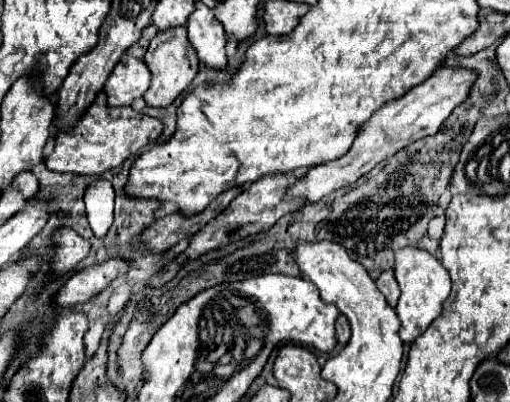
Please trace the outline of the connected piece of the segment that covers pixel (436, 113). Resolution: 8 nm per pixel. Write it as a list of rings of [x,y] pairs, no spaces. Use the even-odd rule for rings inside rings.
[[[439,66],[425,82],[409,88],[403,94],[403,98],[395,98],[393,102],[383,104],[371,116],[371,120],[365,122],[365,126],[361,126],[353,146],[349,148],[349,152],[345,156],[341,156],[333,162],[325,162],[321,166],[309,168],[309,174],[305,174],[305,178],[301,178],[289,190],[287,196],[289,198],[303,196],[307,200],[307,204],[319,202],[329,192],[357,182],[363,174],[373,170],[379,162],[391,158],[395,152],[409,146],[411,142],[435,134],[439,130],[439,126],[449,118],[453,108],[467,100],[475,80],[477,80],[477,74],[473,74],[473,70],[457,70],[453,66]]]

